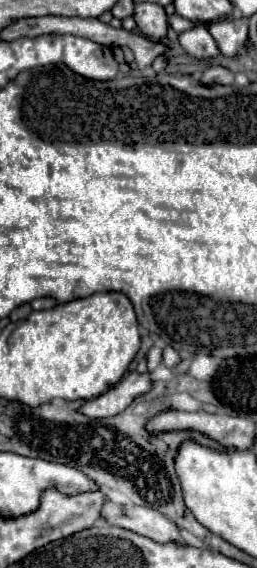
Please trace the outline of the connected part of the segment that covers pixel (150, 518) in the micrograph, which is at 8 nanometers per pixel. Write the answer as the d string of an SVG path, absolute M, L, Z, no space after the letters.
M107 502L101 514L107 522L121 526L125 530L137 532L141 536L147 536L159 544L167 544L167 542L173 542L177 546L185 544L179 528L165 514L159 514L159 510L151 510L151 506L125 508L125 506Z

